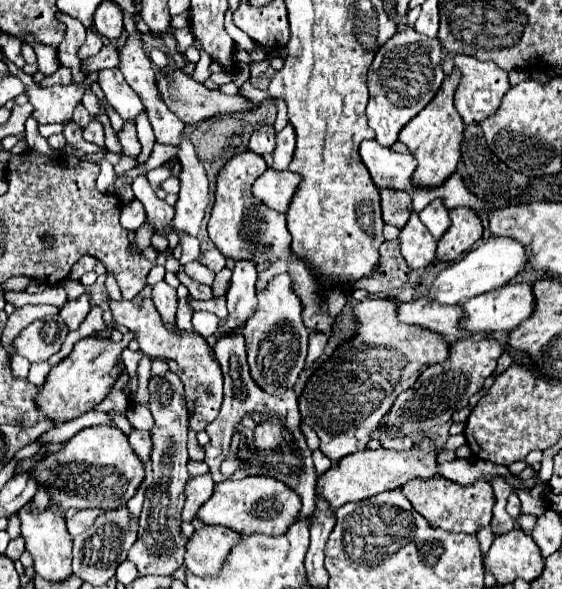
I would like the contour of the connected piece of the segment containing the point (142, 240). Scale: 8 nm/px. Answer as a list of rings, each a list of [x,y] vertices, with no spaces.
[[[144,222],[144,224],[136,230],[136,244],[132,244],[130,250],[132,250],[132,252],[142,252],[144,248],[148,248],[152,234],[154,234],[154,224]]]

